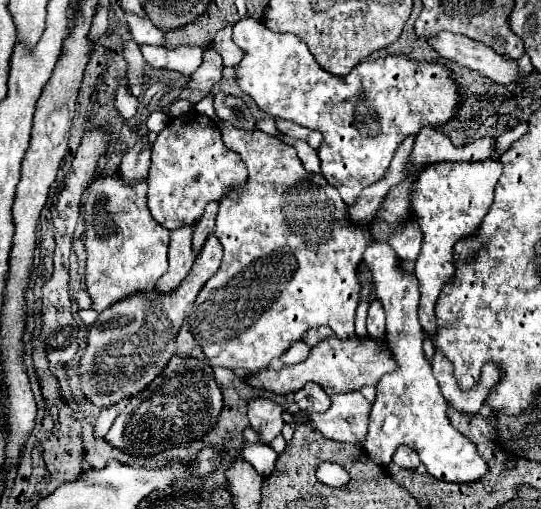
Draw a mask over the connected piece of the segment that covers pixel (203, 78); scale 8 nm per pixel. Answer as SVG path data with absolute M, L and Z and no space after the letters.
M206 48L204 50L204 62L200 64L200 68L190 76L186 88L192 92L200 92L200 94L210 94L212 86L216 82L220 82L222 78L222 58L214 48Z

